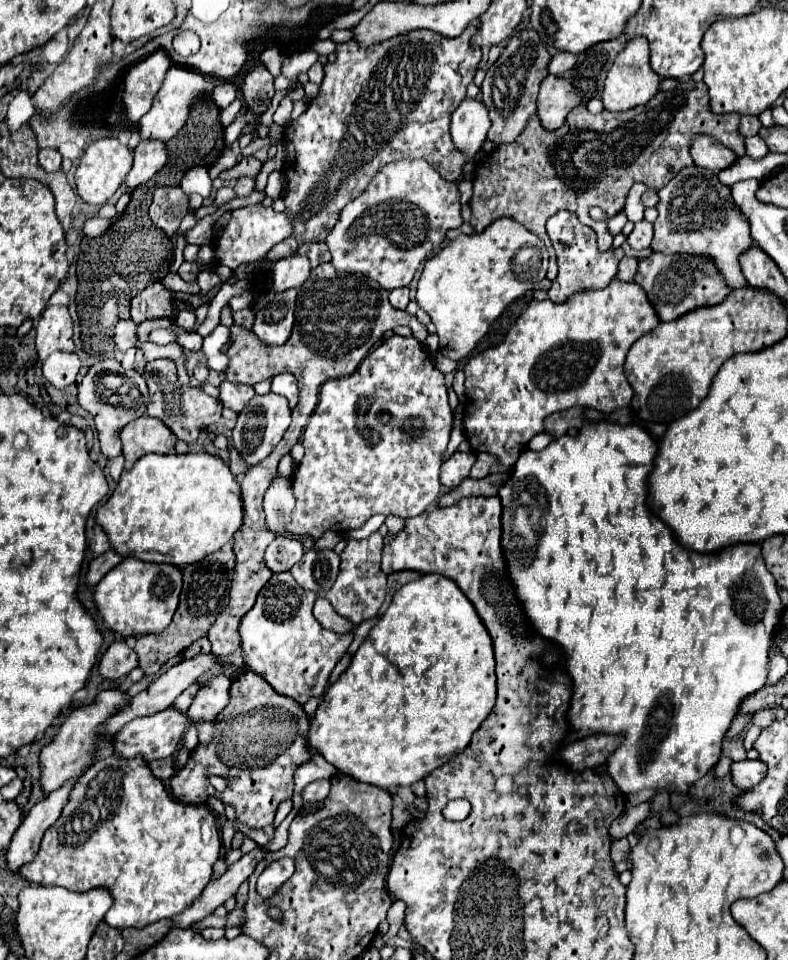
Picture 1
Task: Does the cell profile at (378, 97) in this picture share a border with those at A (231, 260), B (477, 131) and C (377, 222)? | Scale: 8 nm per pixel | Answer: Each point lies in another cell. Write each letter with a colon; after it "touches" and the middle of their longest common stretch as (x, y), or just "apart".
A: touches (290, 222)
B: touches (450, 131)
C: touches (377, 172)

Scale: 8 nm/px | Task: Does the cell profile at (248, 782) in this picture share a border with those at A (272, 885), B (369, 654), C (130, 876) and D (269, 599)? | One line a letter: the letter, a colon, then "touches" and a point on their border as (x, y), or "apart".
A: apart
B: touches (307, 736)
C: touches (182, 801)
D: touches (272, 687)

